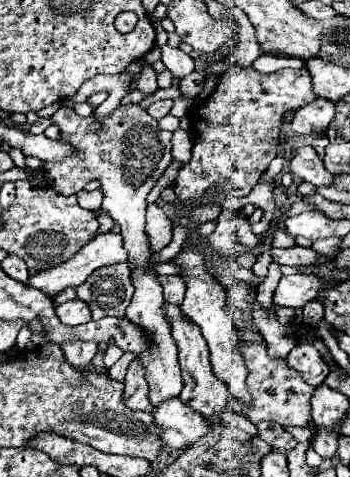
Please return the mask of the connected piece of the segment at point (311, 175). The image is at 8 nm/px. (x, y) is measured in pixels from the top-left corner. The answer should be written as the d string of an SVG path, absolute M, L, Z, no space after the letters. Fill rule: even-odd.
M302 147L300 151L296 151L296 155L290 161L290 173L316 187L326 185L332 179L332 173L324 169L322 159L318 157L314 147Z

